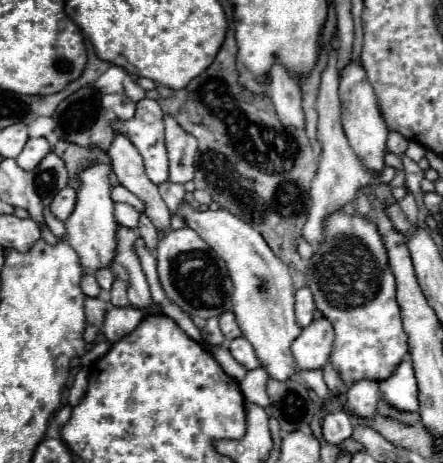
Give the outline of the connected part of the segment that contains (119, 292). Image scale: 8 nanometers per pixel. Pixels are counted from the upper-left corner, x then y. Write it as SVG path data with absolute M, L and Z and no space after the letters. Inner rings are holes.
M116 279L114 285L112 285L112 305L116 307L126 307L128 305L128 299L126 299L126 283Z

